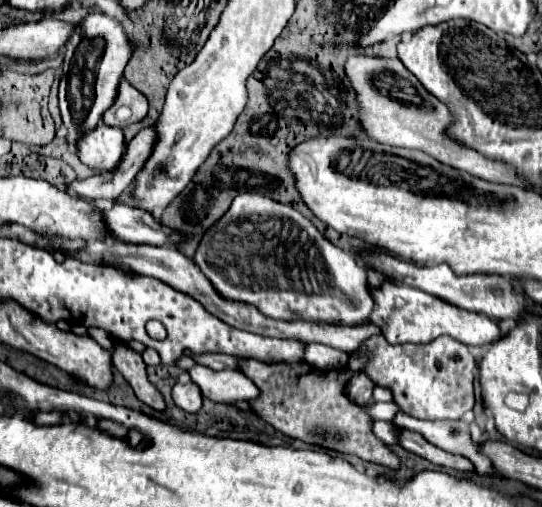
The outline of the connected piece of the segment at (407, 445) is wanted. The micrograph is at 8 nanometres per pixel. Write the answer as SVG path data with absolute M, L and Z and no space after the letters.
M395 429L395 437L399 441L399 445L435 465L441 465L441 467L451 467L451 469L459 469L459 471L471 471L473 469L473 463L463 457L463 455L453 455L453 453L447 453L439 447L435 447L433 443L429 443L423 435L417 435L415 431L409 431L409 429Z

